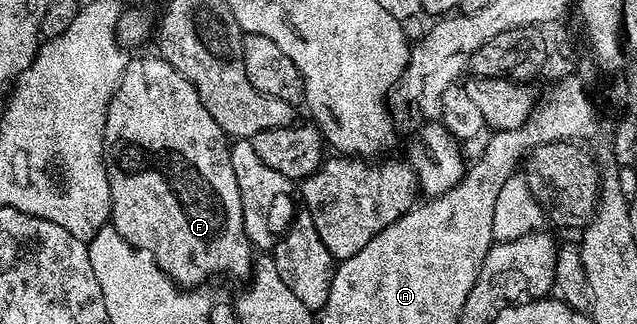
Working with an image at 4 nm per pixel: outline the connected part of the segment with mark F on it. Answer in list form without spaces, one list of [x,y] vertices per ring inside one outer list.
[[[161,58],[154,60],[127,59],[126,69],[120,78],[118,88],[114,92],[112,102],[108,106],[106,125],[104,126],[104,146],[102,147],[102,160],[106,164],[108,174],[108,190],[110,191],[110,218],[109,223],[125,238],[133,248],[142,248],[154,255],[154,261],[160,266],[165,276],[169,276],[175,284],[183,289],[190,290],[195,286],[202,286],[205,280],[218,276],[221,272],[227,272],[230,276],[249,277],[252,272],[252,245],[246,237],[244,226],[244,214],[240,206],[240,190],[236,186],[236,173],[232,171],[230,161],[230,144],[225,132],[216,126],[216,118],[204,110],[204,102],[200,102],[200,94],[169,62]]]

